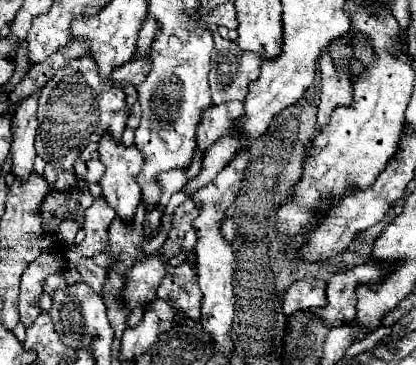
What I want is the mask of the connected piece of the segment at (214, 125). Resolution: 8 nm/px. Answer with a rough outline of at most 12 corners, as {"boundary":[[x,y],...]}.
{"boundary":[[229,100],[203,110],[197,148],[233,134],[243,102]]}

